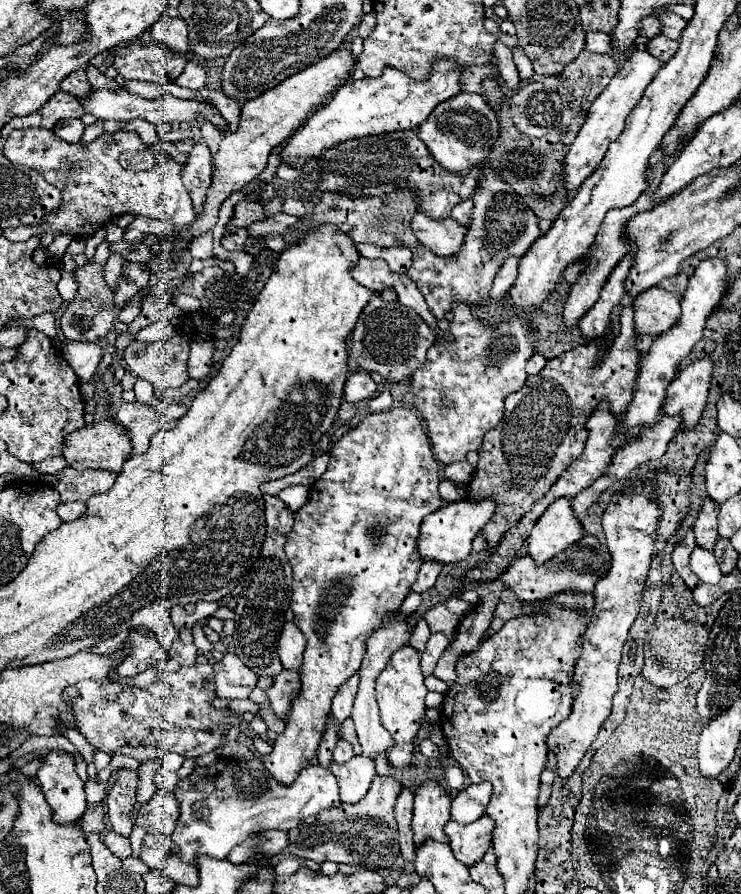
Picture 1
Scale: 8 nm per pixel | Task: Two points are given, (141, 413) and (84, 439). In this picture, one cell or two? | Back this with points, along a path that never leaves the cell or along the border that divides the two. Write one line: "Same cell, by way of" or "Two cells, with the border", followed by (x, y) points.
Two cells, with the border (111, 419), (113, 419), (115, 422), (118, 422), (121, 426), (124, 426), (127, 429), (129, 436), (131, 436), (131, 442), (133, 443), (134, 455)

